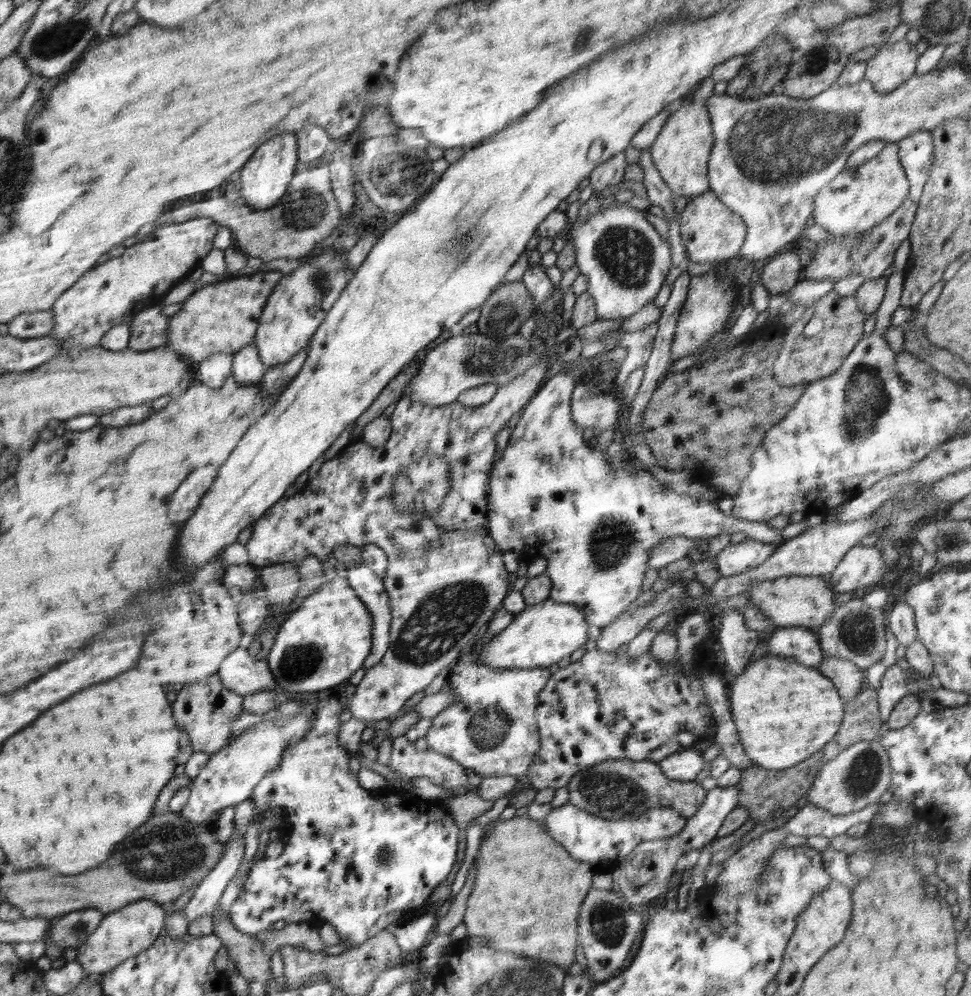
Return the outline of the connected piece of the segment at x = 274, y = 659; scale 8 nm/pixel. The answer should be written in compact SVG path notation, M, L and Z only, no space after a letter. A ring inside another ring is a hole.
M335 577L307 596L289 618L280 624L266 657L278 686L289 695L319 692L348 680L372 649L372 616L346 578Z

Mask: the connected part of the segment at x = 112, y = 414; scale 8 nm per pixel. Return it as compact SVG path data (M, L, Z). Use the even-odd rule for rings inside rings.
M164 395L145 403L119 407L116 411L110 411L99 417L98 424L112 428L138 424L138 422L146 420L148 416L166 408L170 400L169 395Z

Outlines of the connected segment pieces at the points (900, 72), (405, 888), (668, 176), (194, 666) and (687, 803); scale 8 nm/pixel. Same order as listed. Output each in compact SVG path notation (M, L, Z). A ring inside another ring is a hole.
M905 39L892 44L886 43L879 48L876 55L866 59L867 66L864 79L870 81L875 91L880 94L892 92L894 88L898 88L915 75L918 57L915 46Z
M330 696L311 701L310 705L316 705L312 729L284 752L280 766L268 772L250 794L254 808L281 807L286 812L288 822L292 824L288 841L280 856L258 861L250 868L249 876L229 910L230 922L233 928L249 935L269 931L278 920L312 922L319 930L323 924L331 924L340 934L340 944L352 949L391 928L391 923L400 918L400 914L427 903L438 884L454 870L458 827L452 816L438 808L412 812L394 806L392 822L392 812L384 812L376 794L368 796L369 790L360 786L357 774L348 766L352 754L338 740L339 715L344 709L341 700ZM376 816L386 818L384 822L390 818L390 822L376 824Z
M688 102L668 118L656 140L649 146L650 156L668 188L677 197L691 198L709 190L708 158L713 144L714 135L708 110L700 102Z
M210 582L194 592L193 595L180 596L176 602L176 610L162 622L162 626L146 640L146 656L138 662L140 670L150 670L150 676L154 676L152 670L158 670L158 676L154 676L154 684L162 677L162 684L172 682L200 681L216 673L218 666L229 654L232 654L239 647L242 640L242 629L238 621L238 610L240 605L235 603L228 594L226 585L223 582Z
M647 758L644 761L606 759L576 772L566 787L569 790L570 803L611 821L628 816L640 816L652 807L672 807L688 819L695 816L700 805L707 798L707 790L700 784L667 778L658 763Z

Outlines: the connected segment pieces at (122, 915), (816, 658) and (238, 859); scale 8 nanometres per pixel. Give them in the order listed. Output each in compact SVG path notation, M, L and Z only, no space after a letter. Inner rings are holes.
M138 900L104 915L96 931L77 948L77 961L85 973L104 974L121 966L126 960L141 955L141 952L153 947L165 927L165 911L162 905L154 900Z
M809 627L776 628L766 646L768 654L792 656L792 659L798 660L798 664L807 667L817 668L826 658L818 635Z
M236 829L233 830L232 835L229 837L228 842L226 843L226 851L224 852L223 857L218 861L218 864L214 865L214 868L201 880L201 883L198 885L198 888L194 892L190 901L184 906L184 916L188 923L200 918L200 916L211 916L216 910L222 898L224 889L230 884L231 880L234 878L238 868L244 862L244 835L240 835Z

